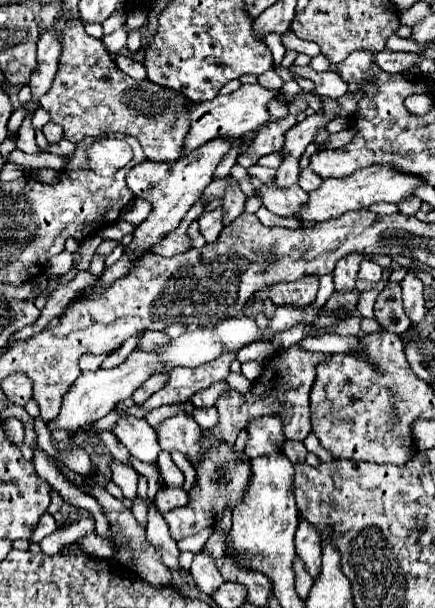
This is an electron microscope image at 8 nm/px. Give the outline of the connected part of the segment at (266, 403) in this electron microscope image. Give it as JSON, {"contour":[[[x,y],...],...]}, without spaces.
{"contour":[[[290,347],[286,351],[274,353],[274,357],[264,365],[264,371],[258,381],[254,381],[252,391],[236,393],[228,391],[216,401],[216,409],[220,413],[220,423],[214,429],[204,429],[208,439],[202,443],[202,451],[217,441],[234,443],[240,429],[248,425],[250,419],[258,415],[278,415],[284,421],[286,439],[304,441],[310,433],[310,413],[308,413],[308,397],[310,387],[314,383],[314,367],[326,359],[326,353],[310,353],[298,347]]]}

